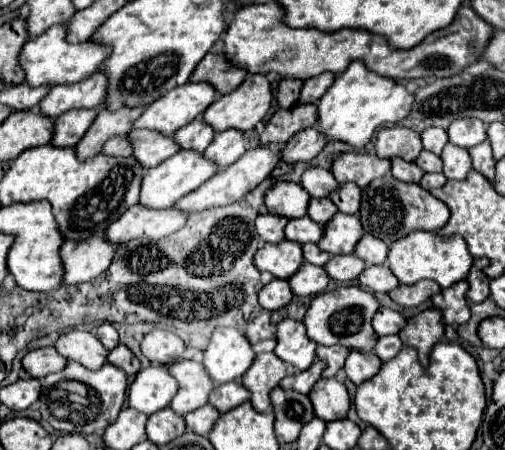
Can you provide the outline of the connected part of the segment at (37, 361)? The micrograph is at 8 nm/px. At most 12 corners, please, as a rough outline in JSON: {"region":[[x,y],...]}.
{"region":[[55,348],[31,350],[23,368],[31,378],[59,372],[67,360]]}

